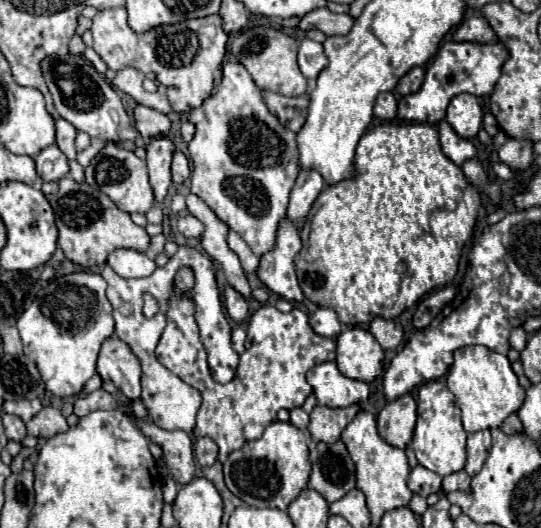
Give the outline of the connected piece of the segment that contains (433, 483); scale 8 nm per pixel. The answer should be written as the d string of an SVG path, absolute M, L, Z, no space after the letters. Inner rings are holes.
M416 466L410 472L408 486L410 486L410 490L414 494L420 494L420 496L426 498L428 494L438 492L442 488L442 478L436 472L432 472L432 470L424 468L424 466Z

